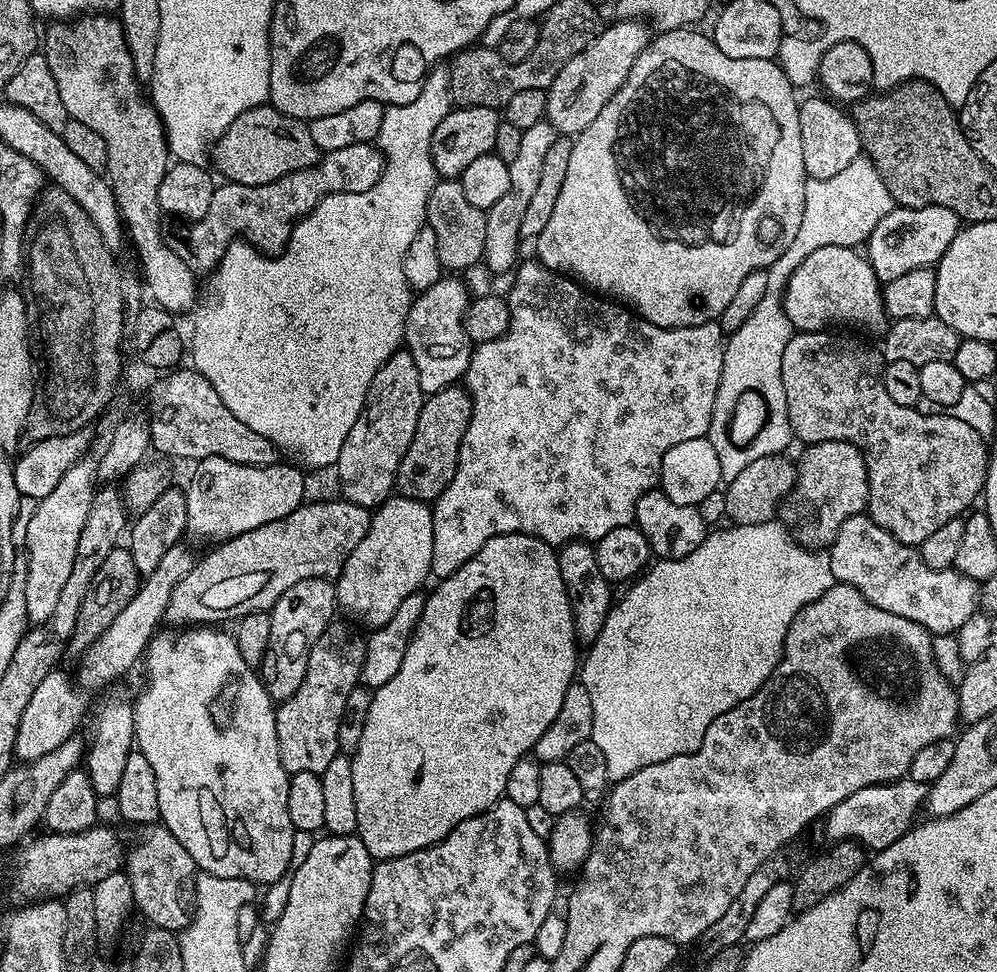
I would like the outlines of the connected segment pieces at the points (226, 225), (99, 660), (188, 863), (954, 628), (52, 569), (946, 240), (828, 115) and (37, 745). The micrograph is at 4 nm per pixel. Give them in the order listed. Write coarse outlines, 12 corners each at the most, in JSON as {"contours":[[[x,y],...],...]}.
{"contours":[[[369,142],[325,152],[269,184],[221,183],[189,227],[187,255],[211,270],[252,228],[283,249],[323,196],[370,190],[384,153]],[[175,544],[79,657],[96,692],[141,663],[194,556]],[[162,824],[125,857],[133,905],[183,931],[196,863]],[[871,516],[846,518],[833,581],[874,606],[956,634],[977,581],[926,566]],[[85,458],[36,509],[24,539],[26,614],[41,624],[74,570],[97,484]],[[896,206],[868,237],[882,282],[939,264],[961,227],[942,206]],[[823,95],[799,101],[802,162],[834,178],[862,155],[860,130]],[[46,674],[18,722],[15,759],[37,760],[77,735],[87,694]]]}

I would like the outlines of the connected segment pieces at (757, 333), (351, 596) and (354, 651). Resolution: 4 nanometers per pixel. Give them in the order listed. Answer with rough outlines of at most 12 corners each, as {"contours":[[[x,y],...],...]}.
{"contours":[[[796,260],[767,268],[754,314],[727,337],[722,378],[782,384],[794,335],[784,291]],[[393,494],[336,578],[380,628],[431,575],[433,516]],[[322,630],[306,678],[276,709],[289,774],[321,773],[361,683],[366,640]]]}

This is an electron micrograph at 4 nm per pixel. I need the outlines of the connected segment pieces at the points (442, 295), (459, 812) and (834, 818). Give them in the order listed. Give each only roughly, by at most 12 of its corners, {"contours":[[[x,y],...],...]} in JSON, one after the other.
{"contours":[[[445,275],[412,301],[403,343],[425,394],[467,373],[470,295]],[[558,552],[427,593],[350,756],[376,862],[494,807],[578,676]],[[871,784],[823,817],[829,841],[877,853],[913,827],[925,785]]]}

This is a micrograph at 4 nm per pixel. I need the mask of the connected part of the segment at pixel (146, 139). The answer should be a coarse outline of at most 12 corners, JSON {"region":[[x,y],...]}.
{"region":[[115,15],[56,22],[42,55],[62,106],[105,139],[106,176],[155,303],[197,307],[164,241],[164,124],[136,97]]}

